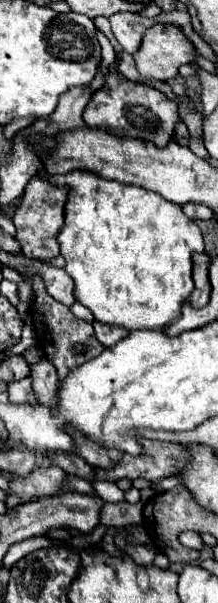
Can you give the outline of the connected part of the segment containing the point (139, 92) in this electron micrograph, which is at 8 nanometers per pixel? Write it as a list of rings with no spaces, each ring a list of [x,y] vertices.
[[[99,16],[95,18],[94,24],[113,45],[115,49],[115,61],[109,67],[109,75],[107,75],[107,83],[93,93],[91,101],[87,103],[87,109],[83,111],[83,119],[87,125],[97,127],[97,129],[105,129],[109,133],[121,135],[121,137],[135,137],[135,139],[143,139],[143,141],[153,141],[155,145],[163,147],[173,139],[175,133],[175,123],[179,121],[179,111],[177,105],[165,97],[161,91],[147,87],[143,83],[133,83],[129,79],[125,79],[119,73],[119,55],[123,49],[119,49],[119,43],[113,36],[108,18]]]

